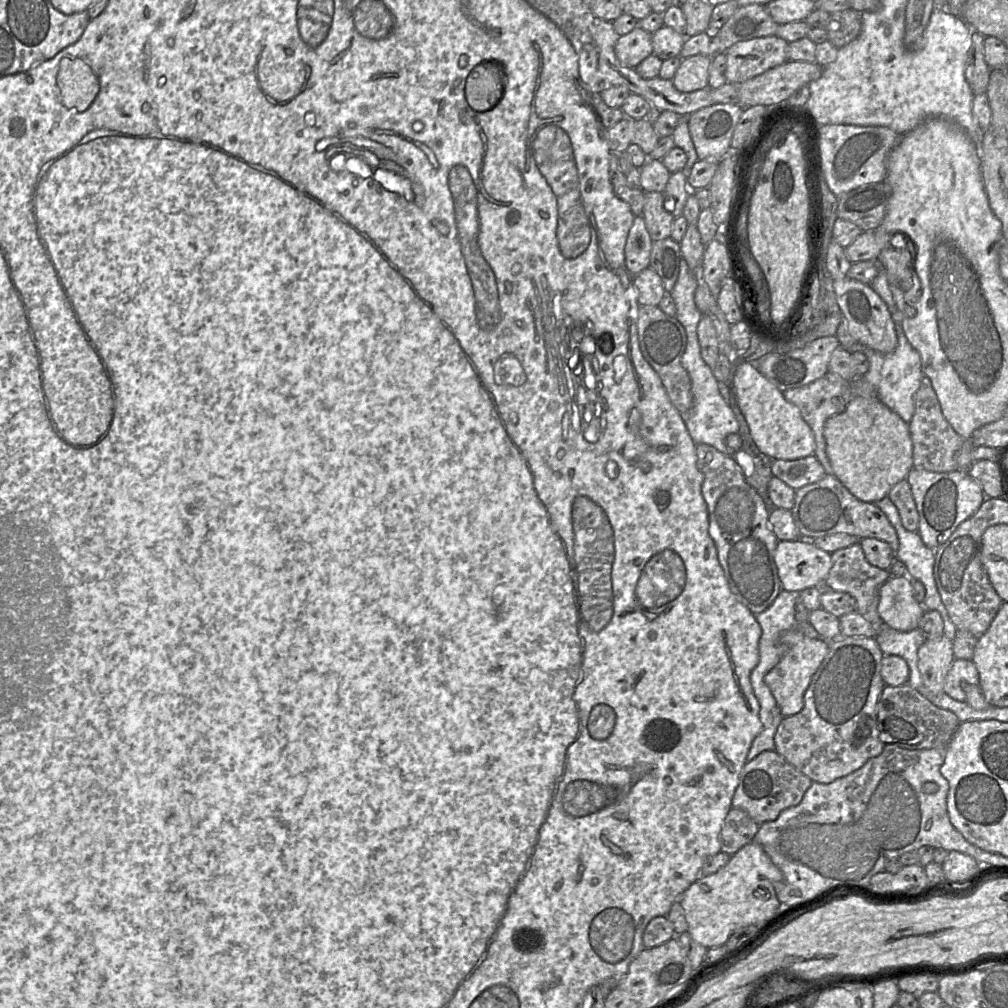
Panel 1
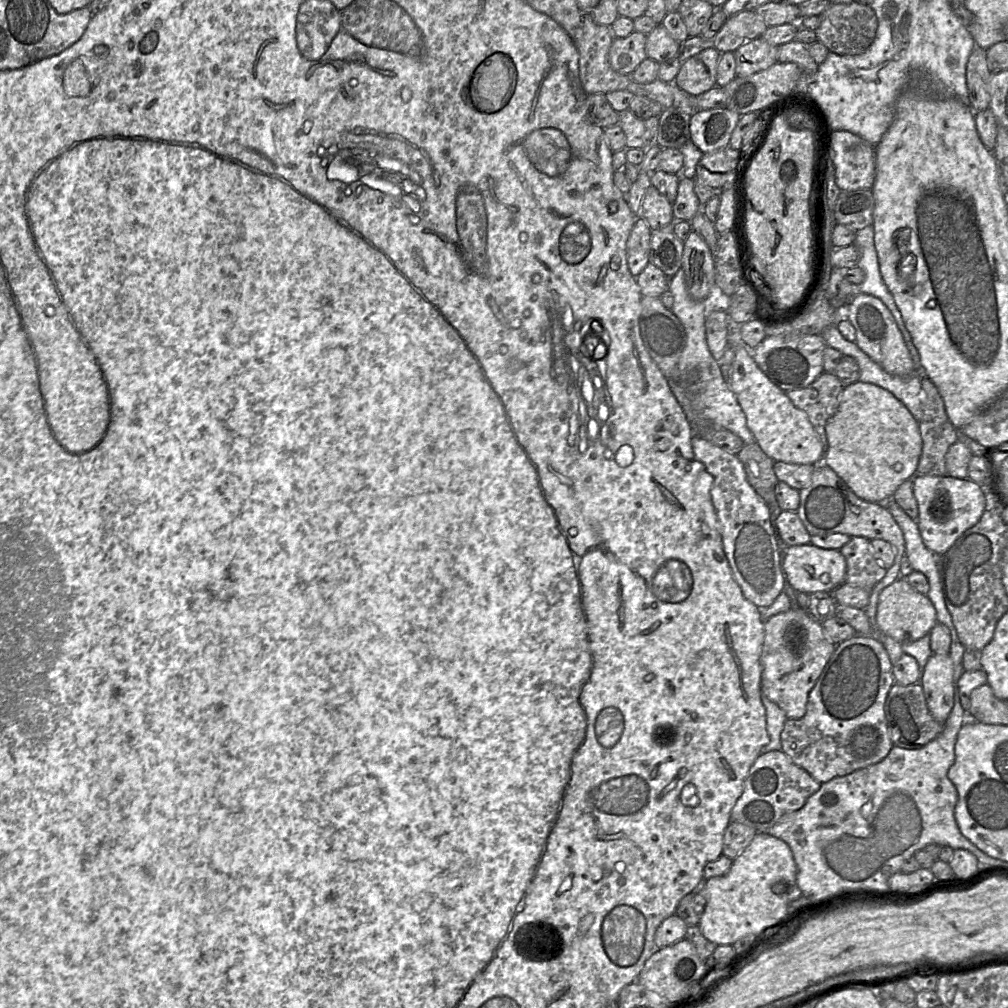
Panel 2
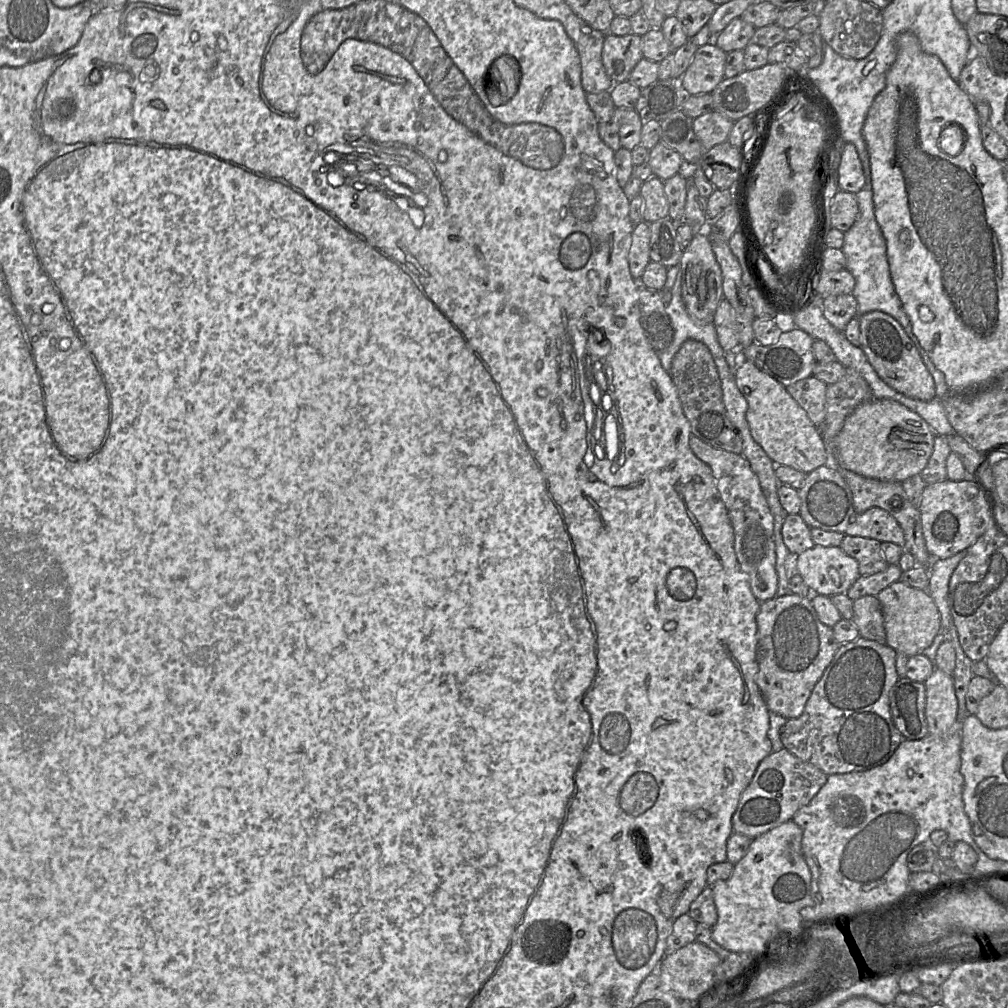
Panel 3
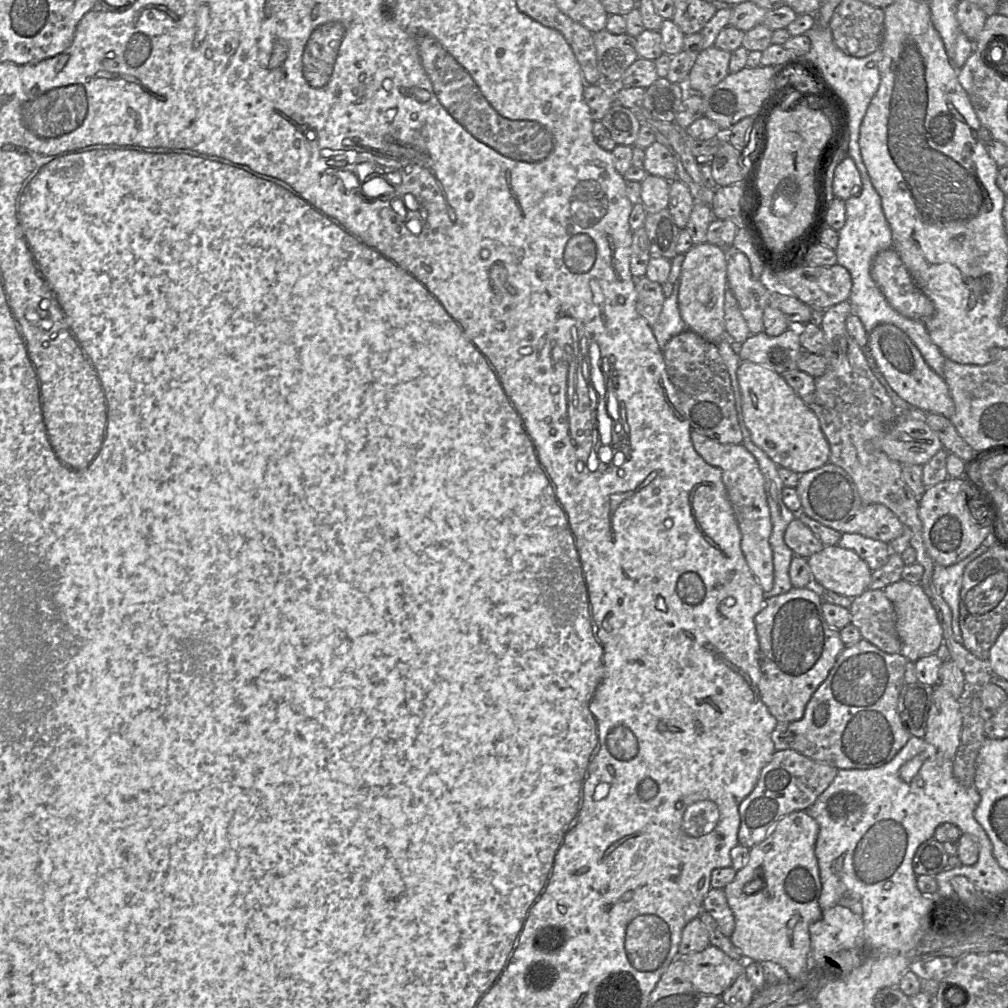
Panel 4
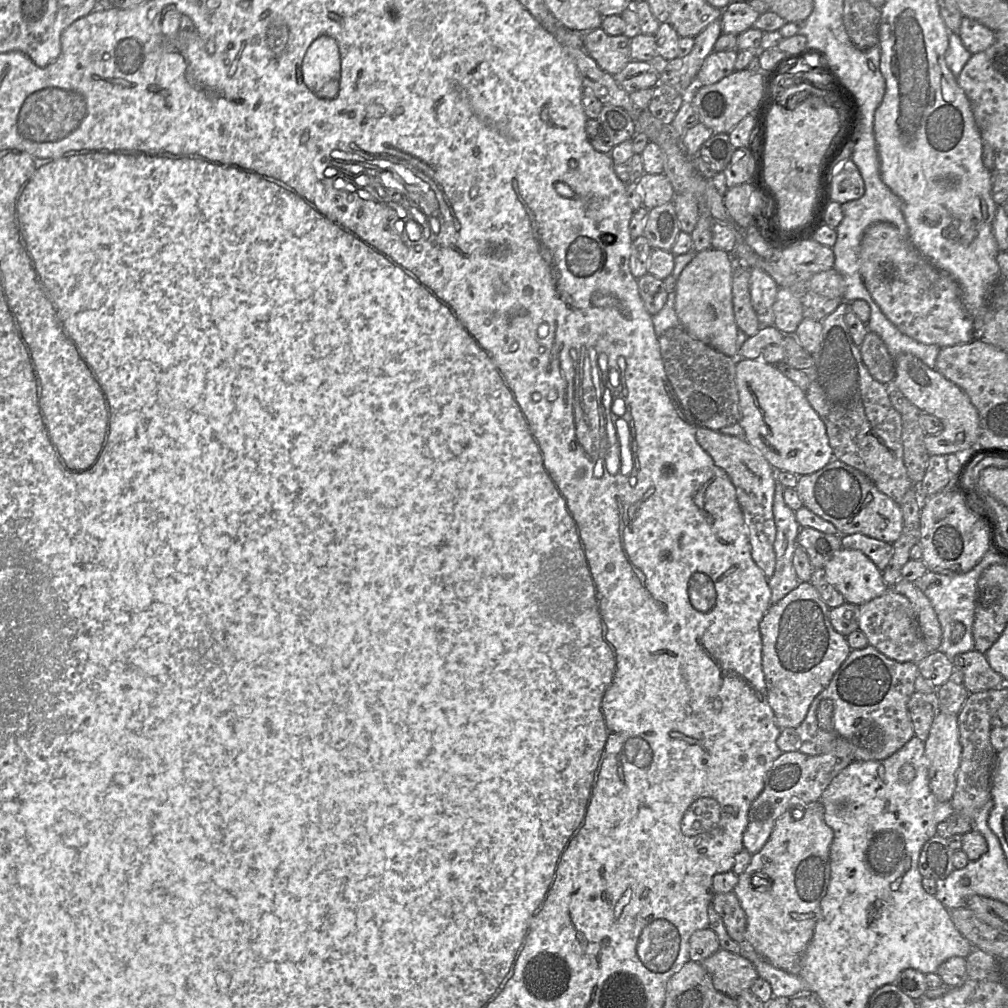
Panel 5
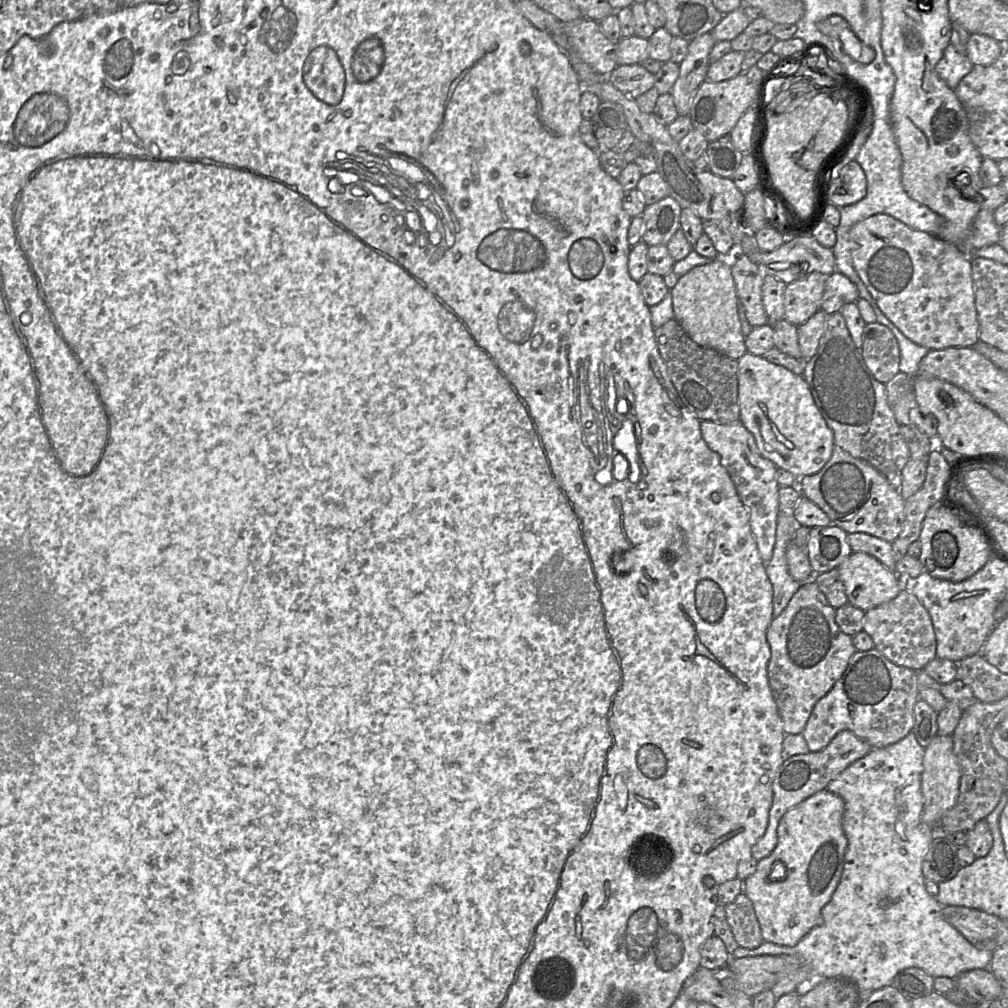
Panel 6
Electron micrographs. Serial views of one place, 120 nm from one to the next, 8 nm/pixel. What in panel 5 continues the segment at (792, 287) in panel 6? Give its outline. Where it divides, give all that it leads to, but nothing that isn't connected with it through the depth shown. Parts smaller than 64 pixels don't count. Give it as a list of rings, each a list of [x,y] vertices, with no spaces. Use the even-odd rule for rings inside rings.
[[[779,288],[773,304],[774,326],[785,335],[794,335],[804,319],[801,297],[805,293]]]

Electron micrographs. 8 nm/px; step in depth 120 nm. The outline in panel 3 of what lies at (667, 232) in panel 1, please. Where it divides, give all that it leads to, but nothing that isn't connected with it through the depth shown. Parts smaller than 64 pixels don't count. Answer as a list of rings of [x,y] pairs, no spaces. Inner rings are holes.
[[[652,176],[643,182],[639,194],[643,198],[643,221],[653,223],[669,216],[663,180]]]

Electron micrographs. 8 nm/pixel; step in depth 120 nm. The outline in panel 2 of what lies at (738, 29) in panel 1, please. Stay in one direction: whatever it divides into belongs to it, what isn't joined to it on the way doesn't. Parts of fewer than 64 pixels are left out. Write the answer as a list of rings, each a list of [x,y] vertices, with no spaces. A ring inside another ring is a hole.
[[[747,10],[727,18],[713,39],[713,47],[720,53],[735,52],[741,45],[761,37],[768,26],[755,12]]]

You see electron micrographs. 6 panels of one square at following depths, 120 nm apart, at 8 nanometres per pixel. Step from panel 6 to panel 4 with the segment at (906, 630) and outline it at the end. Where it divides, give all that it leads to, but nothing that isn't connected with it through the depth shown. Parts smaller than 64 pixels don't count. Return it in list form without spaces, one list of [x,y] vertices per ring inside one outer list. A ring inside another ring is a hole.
[[[866,590],[852,599],[850,609],[851,623],[860,631],[863,639],[889,654],[899,654],[902,643],[896,629],[896,613],[892,602],[884,591]]]

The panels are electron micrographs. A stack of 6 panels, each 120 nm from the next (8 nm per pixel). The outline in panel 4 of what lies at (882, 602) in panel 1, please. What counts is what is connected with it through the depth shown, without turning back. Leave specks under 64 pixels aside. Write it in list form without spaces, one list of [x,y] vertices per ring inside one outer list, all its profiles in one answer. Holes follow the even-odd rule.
[[[904,579],[886,586],[883,589],[892,602],[896,613],[896,629],[902,643],[903,656],[912,662],[934,654],[944,643],[943,629],[938,620],[937,612],[920,583],[910,583]]]

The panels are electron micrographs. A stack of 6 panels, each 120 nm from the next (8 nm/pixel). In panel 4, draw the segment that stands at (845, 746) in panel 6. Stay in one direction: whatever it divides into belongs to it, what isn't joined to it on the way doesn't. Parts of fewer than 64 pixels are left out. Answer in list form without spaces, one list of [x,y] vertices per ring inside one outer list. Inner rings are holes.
[[[791,748],[776,750],[771,761],[762,768],[754,789],[739,805],[738,843],[751,848],[762,842],[782,817],[806,810],[831,784],[838,770]]]

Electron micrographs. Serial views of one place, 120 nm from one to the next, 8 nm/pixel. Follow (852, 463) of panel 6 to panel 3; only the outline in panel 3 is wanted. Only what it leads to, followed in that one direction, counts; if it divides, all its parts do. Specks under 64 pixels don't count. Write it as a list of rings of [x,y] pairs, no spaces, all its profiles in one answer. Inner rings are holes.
[[[823,465],[806,474],[798,495],[801,500],[799,514],[810,528],[836,531],[845,536],[860,536],[880,542],[892,542],[904,549],[904,532],[897,520],[879,507],[871,507],[863,513],[857,513],[852,492],[837,470]]]

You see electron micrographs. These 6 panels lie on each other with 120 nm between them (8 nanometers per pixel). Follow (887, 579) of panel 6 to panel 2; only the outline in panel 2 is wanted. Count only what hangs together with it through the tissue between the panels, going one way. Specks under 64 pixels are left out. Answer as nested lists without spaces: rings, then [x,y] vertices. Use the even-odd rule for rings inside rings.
[[[812,544],[785,546],[782,569],[787,583],[796,591],[807,593],[831,593],[845,583],[846,559],[840,550],[824,549]]]

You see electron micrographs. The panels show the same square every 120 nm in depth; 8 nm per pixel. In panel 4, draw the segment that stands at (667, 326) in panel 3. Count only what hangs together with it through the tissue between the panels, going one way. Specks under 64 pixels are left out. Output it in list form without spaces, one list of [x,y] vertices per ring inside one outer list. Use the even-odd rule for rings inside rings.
[[[643,276],[635,280],[635,288],[637,311],[651,327],[656,323],[665,301],[662,286]]]

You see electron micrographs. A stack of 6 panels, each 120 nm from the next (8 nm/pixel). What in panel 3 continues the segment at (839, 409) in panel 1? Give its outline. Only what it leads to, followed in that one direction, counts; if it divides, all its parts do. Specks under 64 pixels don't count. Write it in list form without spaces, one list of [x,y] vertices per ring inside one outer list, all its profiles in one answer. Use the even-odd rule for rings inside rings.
[[[815,376],[799,380],[786,387],[791,397],[806,411],[816,427],[825,420],[827,384]]]

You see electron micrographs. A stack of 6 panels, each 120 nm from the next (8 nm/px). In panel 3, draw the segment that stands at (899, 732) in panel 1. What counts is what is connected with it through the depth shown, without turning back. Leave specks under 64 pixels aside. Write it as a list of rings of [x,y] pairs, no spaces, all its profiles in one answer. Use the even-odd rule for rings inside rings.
[[[900,678],[890,692],[890,710],[904,740],[921,740],[929,734],[925,708],[925,684]]]

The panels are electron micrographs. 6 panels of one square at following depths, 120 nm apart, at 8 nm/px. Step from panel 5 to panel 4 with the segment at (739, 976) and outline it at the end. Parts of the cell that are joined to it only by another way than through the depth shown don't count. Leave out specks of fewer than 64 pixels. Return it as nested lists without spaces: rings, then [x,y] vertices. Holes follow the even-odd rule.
[[[713,945],[701,952],[680,957],[690,970],[691,983],[707,995],[720,997],[738,976],[745,973],[745,963],[731,959]]]

